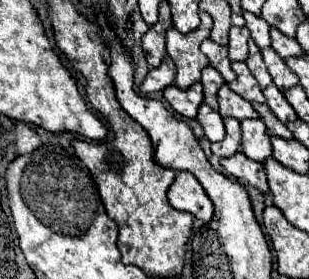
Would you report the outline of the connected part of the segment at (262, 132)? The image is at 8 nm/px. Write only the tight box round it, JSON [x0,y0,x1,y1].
[241,119,271,161]

